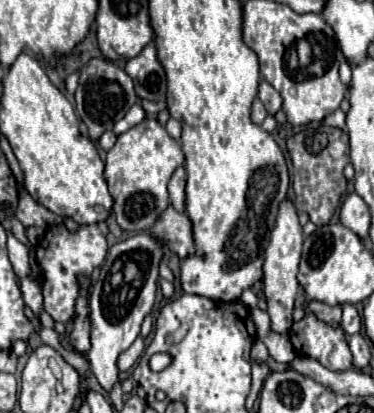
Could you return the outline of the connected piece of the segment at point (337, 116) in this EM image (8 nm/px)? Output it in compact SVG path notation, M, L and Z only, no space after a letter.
M337 109L337 111L333 111L331 115L327 115L327 117L323 119L323 123L325 123L325 125L331 125L331 127L337 127L337 129L345 129L345 113L343 113L341 109Z

